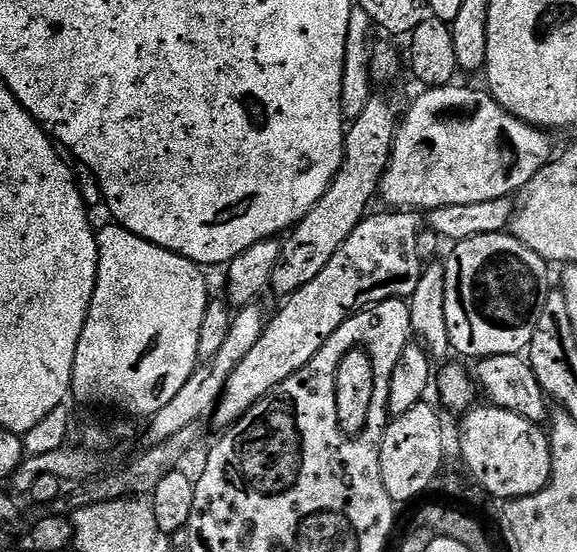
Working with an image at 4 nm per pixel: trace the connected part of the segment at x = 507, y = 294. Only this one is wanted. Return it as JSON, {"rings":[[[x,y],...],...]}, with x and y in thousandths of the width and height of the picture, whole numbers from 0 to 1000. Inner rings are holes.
{"rings":[[[886,422],[821,429],[790,440],[785,449],[783,464],[769,476],[769,493],[773,495],[773,596],[780,601],[783,636],[789,641],[806,643],[808,649],[818,650],[816,654],[830,654],[851,643],[898,643],[913,638],[919,618],[925,611],[925,596],[932,596],[932,574],[939,574],[939,560],[946,554],[950,529],[960,520],[958,500],[957,505],[950,500],[953,478],[939,466],[932,466],[932,458],[925,458],[925,451],[905,444],[905,437],[893,433]]]}

